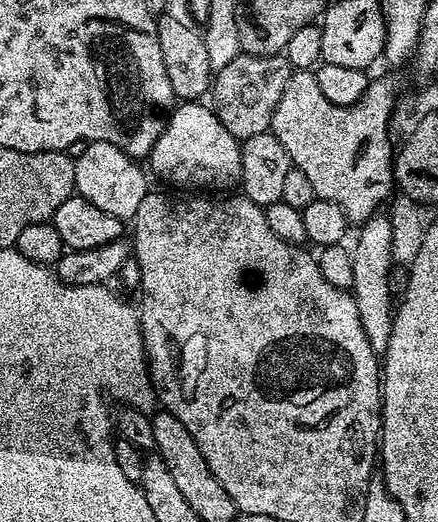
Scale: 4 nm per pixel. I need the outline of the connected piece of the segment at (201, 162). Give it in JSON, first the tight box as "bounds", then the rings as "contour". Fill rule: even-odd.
{"bounds":[148,103,241,190],"contour":[[[179,103],[165,121],[163,134],[148,157],[153,170],[164,180],[184,190],[212,190],[237,185],[241,176],[239,141],[218,121],[215,111],[205,103]]]}

